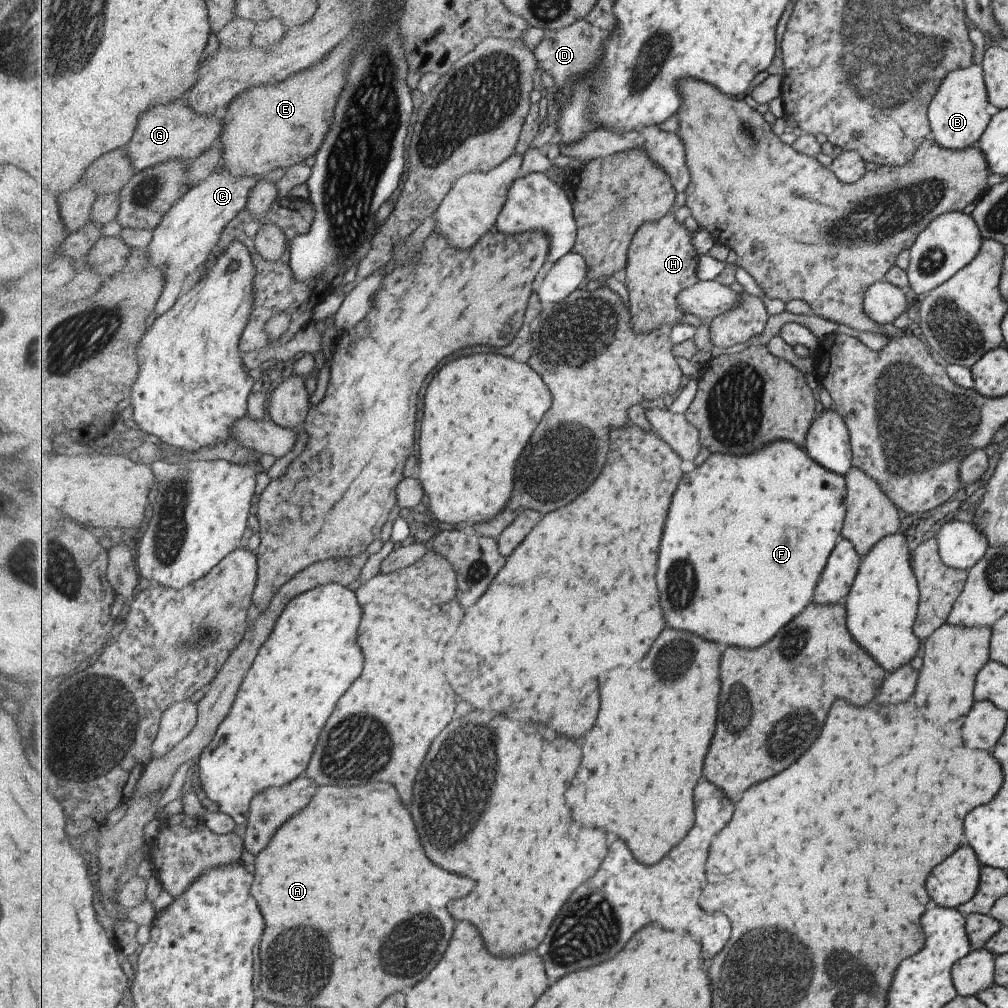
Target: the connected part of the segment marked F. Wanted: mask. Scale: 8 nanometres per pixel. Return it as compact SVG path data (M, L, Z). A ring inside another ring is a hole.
M775 442L763 452L755 452L751 456L723 456L713 454L703 464L690 467L687 476L683 478L683 484L679 484L679 492L675 494L671 516L667 520L667 532L663 536L663 548L659 556L659 588L661 588L661 604L663 612L667 612L667 628L679 628L685 632L693 632L697 636L703 636L705 640L725 644L725 646L737 646L737 648L761 648L771 638L775 638L793 618L799 616L799 612L811 602L813 588L817 584L817 578L825 566L825 560L831 552L831 548L837 546L841 522L843 522L843 498L845 496L845 481L841 475L831 472L815 461L805 452L805 448L793 442Z

